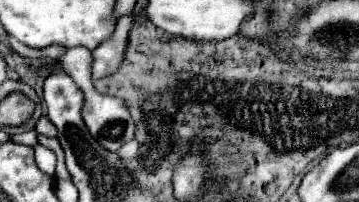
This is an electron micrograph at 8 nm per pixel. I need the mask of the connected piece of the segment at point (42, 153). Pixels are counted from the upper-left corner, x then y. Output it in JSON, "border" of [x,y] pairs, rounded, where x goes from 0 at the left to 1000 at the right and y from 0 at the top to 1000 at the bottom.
{"border":[[[103,713],[95,728],[97,802],[117,851],[148,871],[156,827],[156,767],[139,738]]]}

